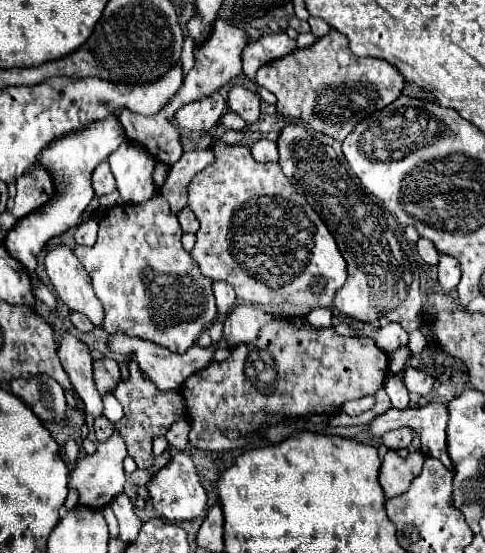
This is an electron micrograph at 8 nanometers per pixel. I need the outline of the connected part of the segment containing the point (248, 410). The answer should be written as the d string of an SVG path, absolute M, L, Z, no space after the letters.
M267 323L259 337L249 343L251 351L247 353L247 345L241 343L233 349L231 357L225 361L213 361L209 367L191 373L181 385L181 393L185 397L187 413L191 417L191 433L189 443L197 449L207 451L231 451L249 443L267 443L259 427L277 425L287 417L295 415L311 415L325 413L335 415L341 405L349 399L359 399L365 395L375 395L387 377L389 359L387 353L381 351L369 337L341 337L333 329L321 329L321 339L317 333L299 329L295 331L287 323Z

